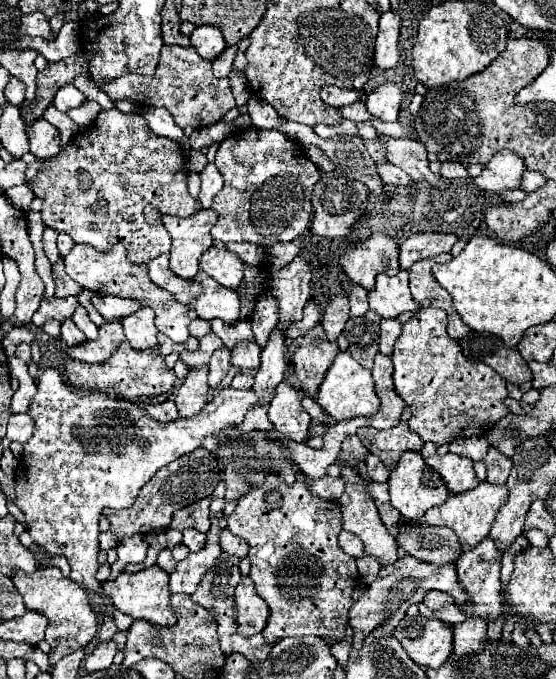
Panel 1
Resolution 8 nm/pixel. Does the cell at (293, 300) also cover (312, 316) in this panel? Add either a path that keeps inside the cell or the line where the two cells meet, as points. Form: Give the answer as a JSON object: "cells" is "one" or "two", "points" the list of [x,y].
{"cells":"two","points":[[289,340],[289,336],[287,335],[288,328],[291,327],[292,324],[298,323],[302,319],[304,308],[307,306],[307,303],[310,300]]}

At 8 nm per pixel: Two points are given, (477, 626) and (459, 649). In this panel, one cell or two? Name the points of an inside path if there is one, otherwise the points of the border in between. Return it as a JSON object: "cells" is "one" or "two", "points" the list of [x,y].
{"cells":"one","points":[[472,635]]}

